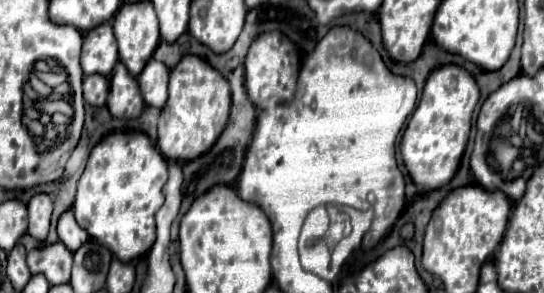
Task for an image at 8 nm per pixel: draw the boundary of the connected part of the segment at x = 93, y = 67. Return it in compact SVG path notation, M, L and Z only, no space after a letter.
M99 25L83 35L81 69L85 75L109 75L117 59L117 41L113 37L111 25Z

